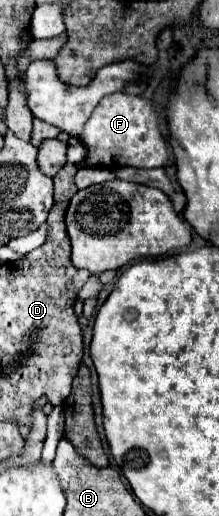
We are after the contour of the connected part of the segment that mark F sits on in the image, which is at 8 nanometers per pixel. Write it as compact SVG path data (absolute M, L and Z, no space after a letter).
M124 92L108 94L94 108L92 116L84 124L82 134L78 136L88 156L84 160L90 168L108 168L118 170L124 166L134 168L164 168L168 164L168 140L160 132L160 118L156 112L156 104L142 96L130 96Z

